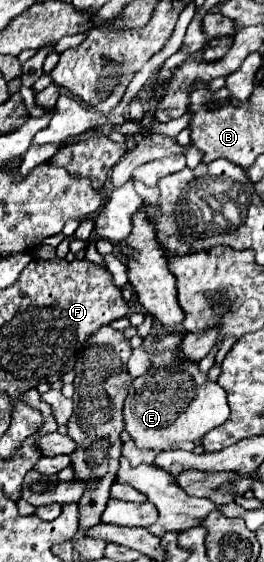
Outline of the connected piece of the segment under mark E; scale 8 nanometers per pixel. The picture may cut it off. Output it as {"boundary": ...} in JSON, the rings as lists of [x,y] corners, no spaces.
{"boundary":[[[167,332],[161,334],[161,340],[155,344],[153,354],[153,366],[145,376],[135,378],[131,384],[131,392],[125,400],[125,430],[135,440],[135,446],[141,450],[171,450],[179,442],[201,442],[201,438],[213,430],[215,426],[221,426],[229,418],[229,406],[227,406],[227,394],[217,382],[209,382],[207,374],[201,374],[197,370],[197,364],[183,362],[177,358],[177,346],[181,342],[179,332]]]}

